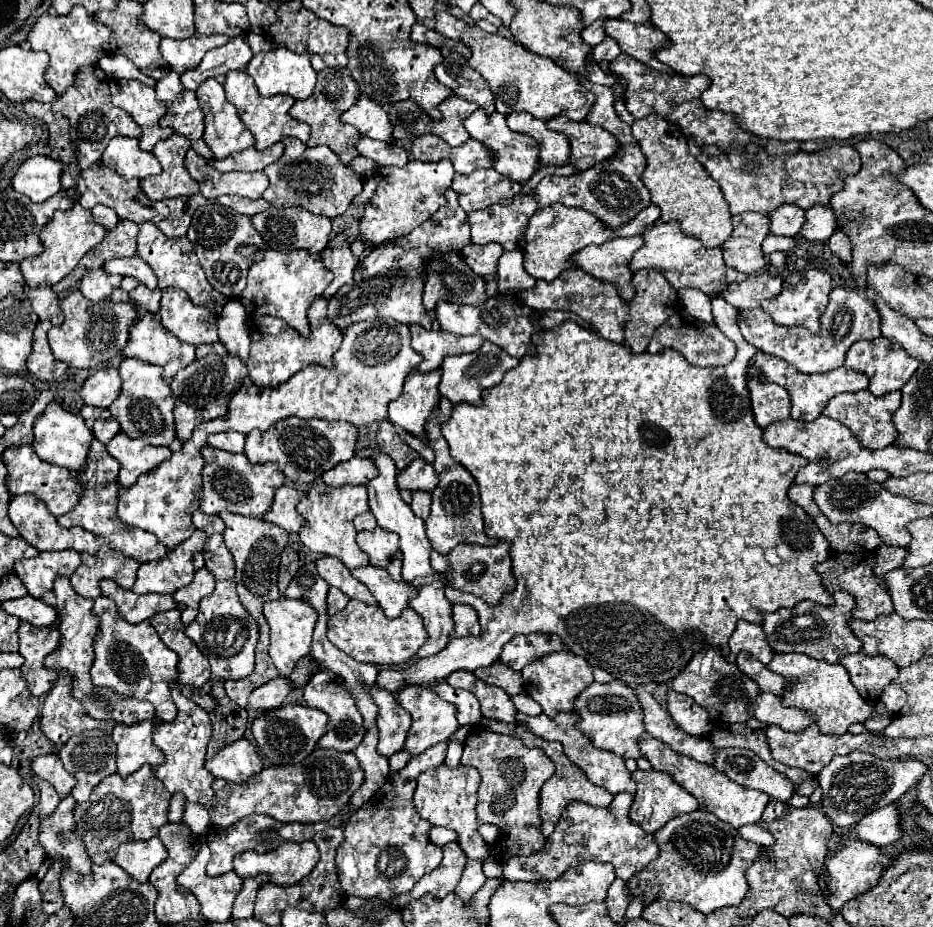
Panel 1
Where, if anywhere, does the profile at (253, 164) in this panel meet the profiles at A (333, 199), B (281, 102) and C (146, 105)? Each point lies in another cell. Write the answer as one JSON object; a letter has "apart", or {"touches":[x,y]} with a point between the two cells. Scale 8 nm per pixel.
{"A":{"touches":[276,159]},"B":{"touches":[266,147]},"C":"apart"}

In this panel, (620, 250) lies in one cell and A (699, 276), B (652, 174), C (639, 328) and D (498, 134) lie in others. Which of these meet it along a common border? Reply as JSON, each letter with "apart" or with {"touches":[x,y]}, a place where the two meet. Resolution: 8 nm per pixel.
{"A":{"touches":[633,254]},"B":"apart","C":{"touches":[633,288]},"D":"apart"}

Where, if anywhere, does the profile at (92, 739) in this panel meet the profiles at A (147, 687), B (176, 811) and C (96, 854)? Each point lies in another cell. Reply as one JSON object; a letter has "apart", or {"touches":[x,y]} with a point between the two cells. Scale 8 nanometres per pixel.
{"A":"apart","B":"apart","C":{"touches":[95,786]}}

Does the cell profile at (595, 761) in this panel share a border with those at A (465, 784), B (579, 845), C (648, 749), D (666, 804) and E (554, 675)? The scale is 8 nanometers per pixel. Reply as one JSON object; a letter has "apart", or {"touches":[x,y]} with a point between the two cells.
{"A":"apart","B":{"touches":[624,791]},"C":"apart","D":{"touches":[635,783]},"E":{"touches":[556,713]}}

